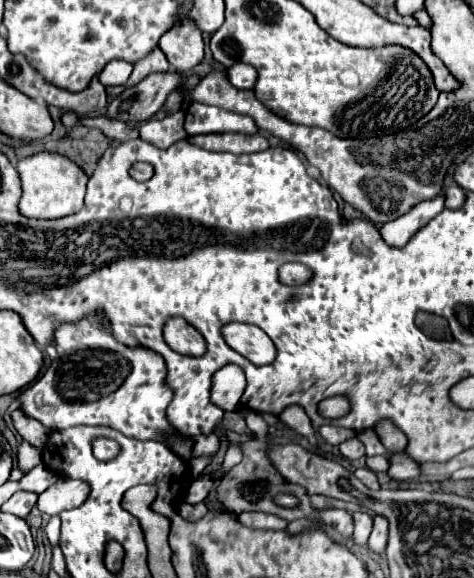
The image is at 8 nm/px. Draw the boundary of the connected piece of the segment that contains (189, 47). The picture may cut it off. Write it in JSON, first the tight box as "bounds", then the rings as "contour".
{"bounds":[159,16,204,74],"contour":[[[179,16],[179,24],[159,38],[159,48],[165,52],[175,72],[185,74],[202,61],[204,42],[201,35],[189,16]]]}

